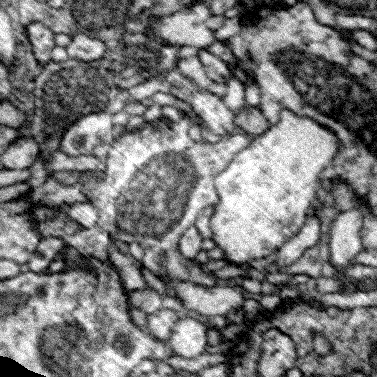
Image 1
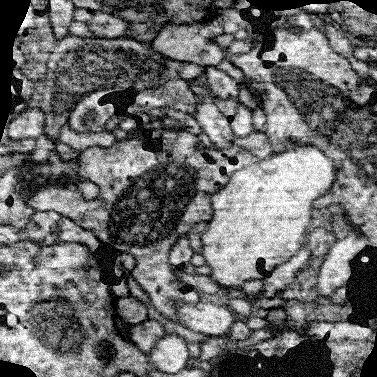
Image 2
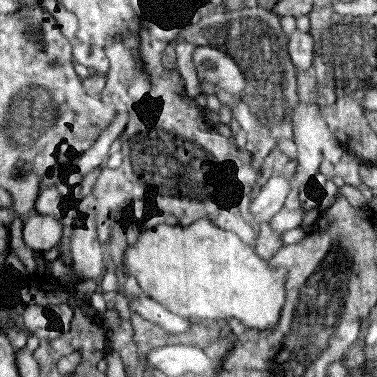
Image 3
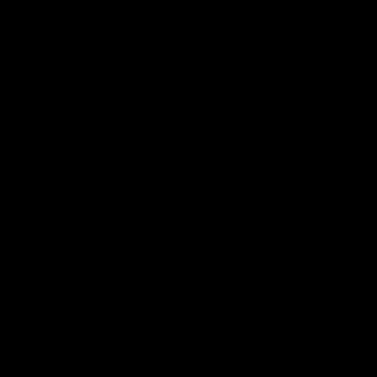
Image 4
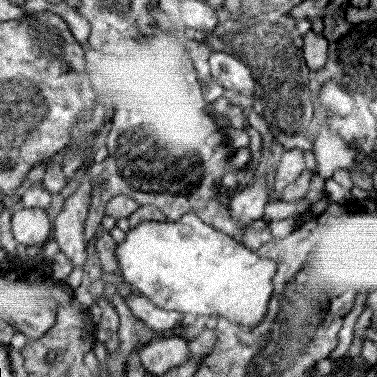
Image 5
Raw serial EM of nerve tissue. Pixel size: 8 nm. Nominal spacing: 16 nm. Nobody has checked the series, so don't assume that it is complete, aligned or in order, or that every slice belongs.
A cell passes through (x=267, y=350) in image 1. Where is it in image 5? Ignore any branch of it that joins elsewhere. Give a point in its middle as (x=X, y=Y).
(x=34, y=318)

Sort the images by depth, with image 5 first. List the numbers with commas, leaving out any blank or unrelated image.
5, 1, 3, 2

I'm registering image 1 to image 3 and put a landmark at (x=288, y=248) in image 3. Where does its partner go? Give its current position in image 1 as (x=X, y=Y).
(x=263, y=104)

